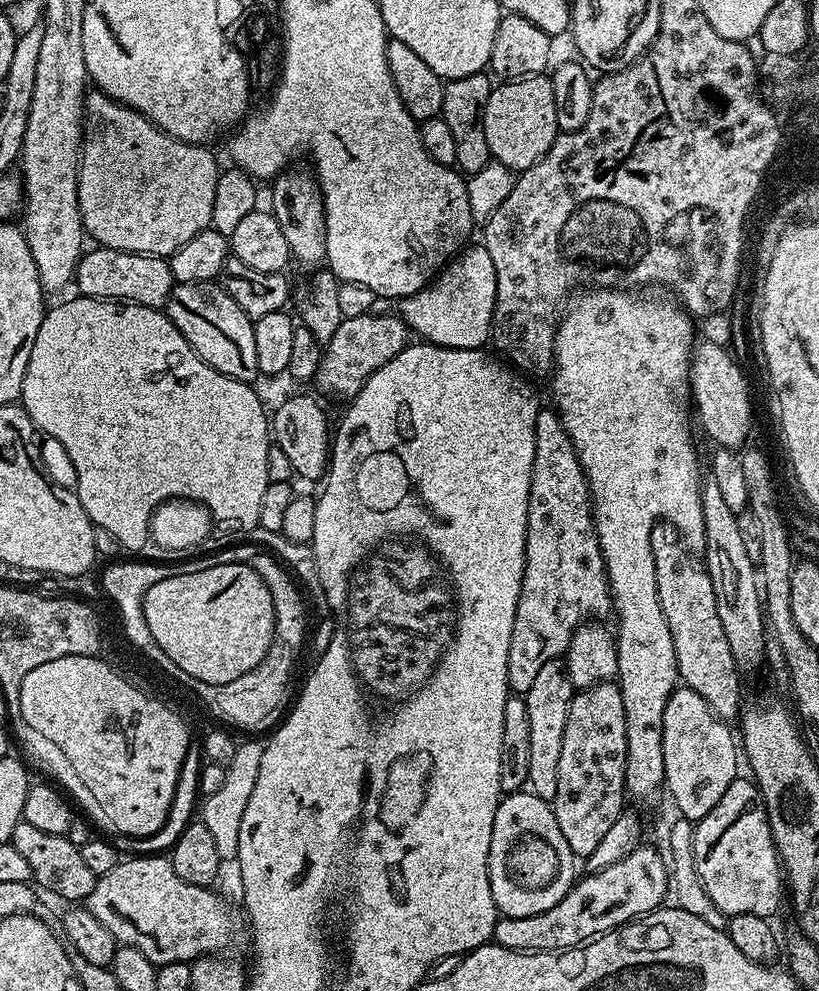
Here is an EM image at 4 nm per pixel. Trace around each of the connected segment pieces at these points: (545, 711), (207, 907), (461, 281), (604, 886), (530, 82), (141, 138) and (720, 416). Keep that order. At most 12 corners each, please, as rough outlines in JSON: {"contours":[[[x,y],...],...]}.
{"contours":[[[563,659],[546,662],[524,696],[527,787],[551,802],[574,689]],[[164,854],[121,859],[86,906],[157,966],[219,953],[232,908]],[[469,245],[396,308],[427,343],[481,349],[497,279]],[[638,846],[577,879],[562,902],[501,915],[495,943],[559,952],[655,912],[663,855]],[[547,75],[505,80],[484,107],[488,155],[524,172],[559,132]],[[99,90],[84,98],[85,233],[171,258],[221,169]],[[712,340],[693,347],[690,400],[713,445],[752,428],[748,380]]]}

